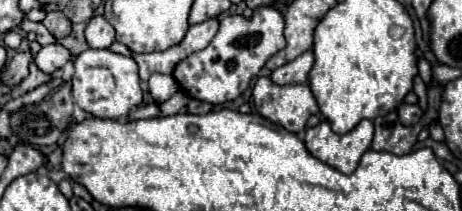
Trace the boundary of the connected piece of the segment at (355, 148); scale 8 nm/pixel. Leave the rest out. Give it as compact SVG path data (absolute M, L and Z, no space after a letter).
M362 120L346 134L336 134L328 122L320 122L318 126L306 130L304 144L314 158L340 170L342 174L352 174L362 154L370 148L372 136L374 126L370 120Z

